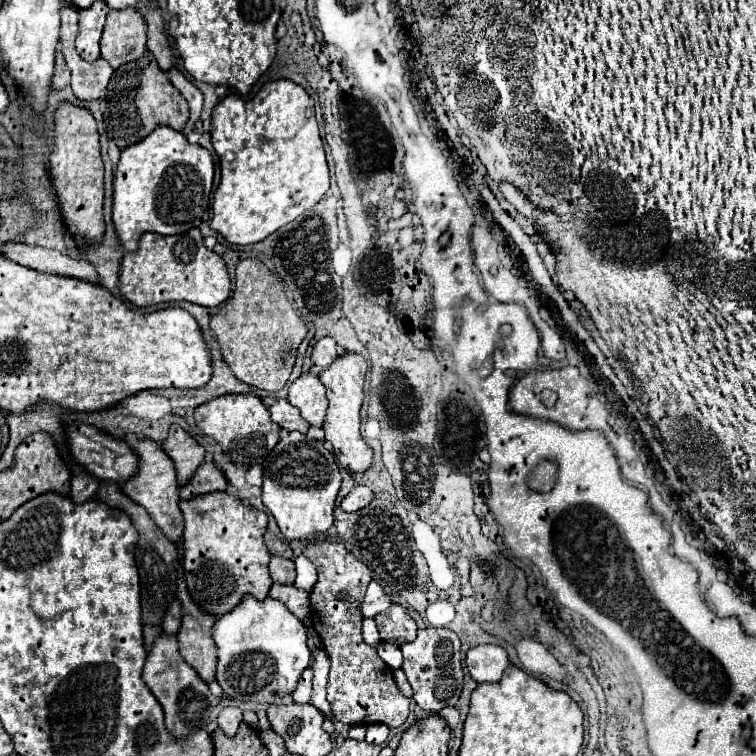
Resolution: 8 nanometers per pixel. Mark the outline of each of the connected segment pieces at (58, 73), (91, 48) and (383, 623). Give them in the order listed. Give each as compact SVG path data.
M58 53L56 55L56 71L54 71L54 79L52 79L52 87L54 89L64 89L70 85L70 69L66 67L64 57Z
M96 1L92 7L80 11L80 23L78 23L80 31L76 37L76 51L88 63L96 63L100 59L100 37L106 13L108 5L104 1Z
M392 605L386 611L378 613L374 617L378 631L380 631L380 639L392 645L402 645L408 643L412 639L416 639L416 621L408 615L408 611L402 605Z

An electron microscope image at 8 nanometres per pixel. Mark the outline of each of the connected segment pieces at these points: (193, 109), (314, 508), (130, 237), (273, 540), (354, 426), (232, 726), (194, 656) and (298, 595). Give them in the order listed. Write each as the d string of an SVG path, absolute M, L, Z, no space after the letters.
M172 69L172 71L168 73L168 77L172 79L172 83L178 87L178 91L184 95L184 99L186 99L188 105L190 105L190 119L188 119L186 129L182 131L182 133L186 135L186 133L196 125L196 121L198 121L198 117L200 117L202 103L204 103L204 95L202 95L202 91L200 91L196 85L192 85L178 69Z
M288 433L280 443L272 449L268 459L264 461L264 483L262 483L262 501L268 507L268 511L274 515L282 535L286 541L294 539L314 539L318 533L326 533L334 523L334 503L340 489L340 469L336 463L336 457L330 449L324 447L322 441L308 439L302 433Z
M158 127L142 143L126 147L114 177L112 209L112 221L124 251L136 251L142 233L176 235L208 221L212 179L212 155L170 127Z
M266 533L266 545L268 545L268 549L270 549L270 553L272 555L280 555L280 557L292 557L292 549L290 549L290 545L286 543L286 541L282 541L282 539L278 539L274 533Z
M346 353L344 357L338 357L328 369L324 369L318 377L326 387L326 397L330 401L324 431L326 441L332 443L332 451L336 453L340 465L350 473L364 473L374 463L372 449L364 443L360 435L360 407L364 403L364 377L366 377L366 359L358 353Z
M238 707L222 709L222 713L218 717L218 725L226 735L236 735L240 723L242 723L242 711Z
M180 559L178 597L182 603L182 625L176 635L180 643L180 655L190 667L196 669L196 673L206 683L210 683L214 681L216 673L216 645L212 641L212 625L216 621L216 615L208 615L206 611L200 611L196 603L192 603L192 597L188 595L182 577L182 559Z
M274 583L270 589L270 597L282 601L300 621L306 619L306 615L310 613L310 597L308 591L302 591L294 585L280 585Z

